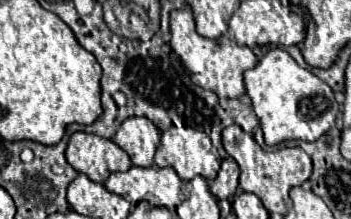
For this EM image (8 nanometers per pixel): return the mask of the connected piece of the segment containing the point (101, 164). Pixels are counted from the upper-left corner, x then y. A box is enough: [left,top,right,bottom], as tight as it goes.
[67,132,131,184]

